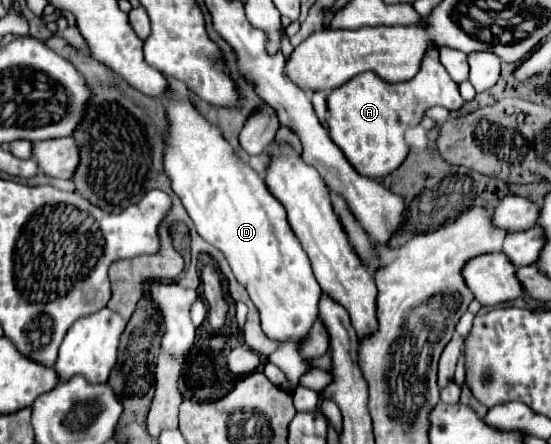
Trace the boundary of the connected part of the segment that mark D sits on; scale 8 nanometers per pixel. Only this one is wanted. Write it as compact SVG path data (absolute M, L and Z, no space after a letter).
M172 100L168 104L168 118L170 132L168 148L164 150L164 170L172 180L172 190L180 196L198 234L222 250L236 280L248 290L260 310L264 334L284 342L268 360L295 386L308 370L296 346L318 316L322 292L312 274L308 254L294 236L282 204L268 192L264 180L236 158L232 146L214 124L198 114L188 100Z

